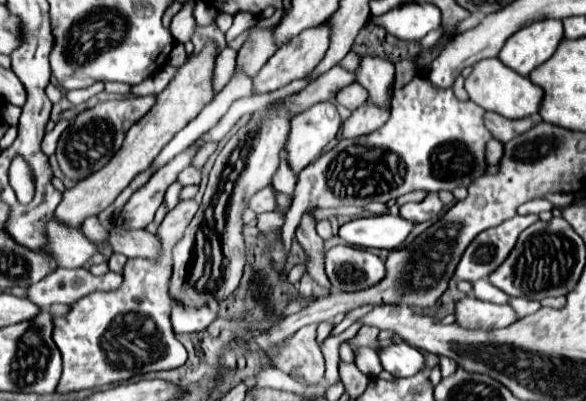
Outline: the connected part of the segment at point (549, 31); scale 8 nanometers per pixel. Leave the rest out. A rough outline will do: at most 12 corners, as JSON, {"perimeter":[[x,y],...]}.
{"perimeter":[[561,20],[515,32],[499,60],[529,76],[563,40]]}

